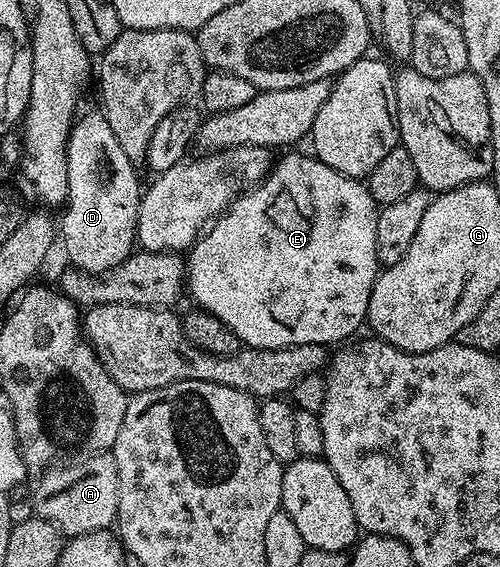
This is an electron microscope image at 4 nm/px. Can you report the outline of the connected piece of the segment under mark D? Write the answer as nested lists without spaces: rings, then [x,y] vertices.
[[[102,110],[87,111],[78,116],[71,124],[71,132],[67,138],[67,201],[62,208],[61,247],[67,250],[70,266],[80,271],[98,273],[108,271],[121,265],[136,250],[135,230],[139,220],[139,201],[141,186],[136,164],[125,157],[125,149],[121,149],[113,129],[109,129],[109,121]]]

